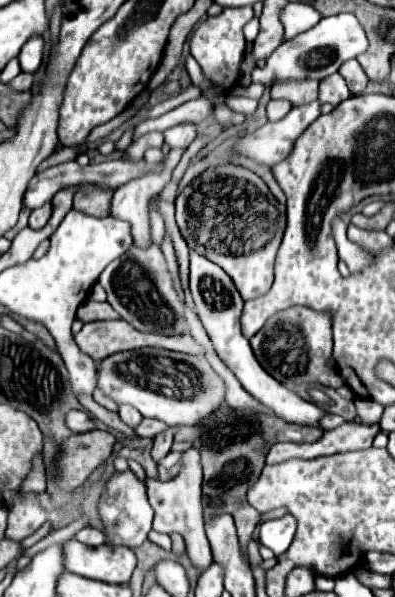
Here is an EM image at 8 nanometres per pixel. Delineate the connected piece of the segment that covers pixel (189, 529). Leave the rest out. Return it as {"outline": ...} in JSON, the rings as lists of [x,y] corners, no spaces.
{"outline":[[[188,448],[180,458],[180,472],[176,478],[161,482],[146,477],[147,495],[150,506],[154,508],[154,530],[156,532],[178,532],[184,536],[186,554],[194,568],[204,572],[212,566],[210,544],[204,534],[204,508],[202,508],[202,468],[200,468],[200,452],[196,448]]]}

